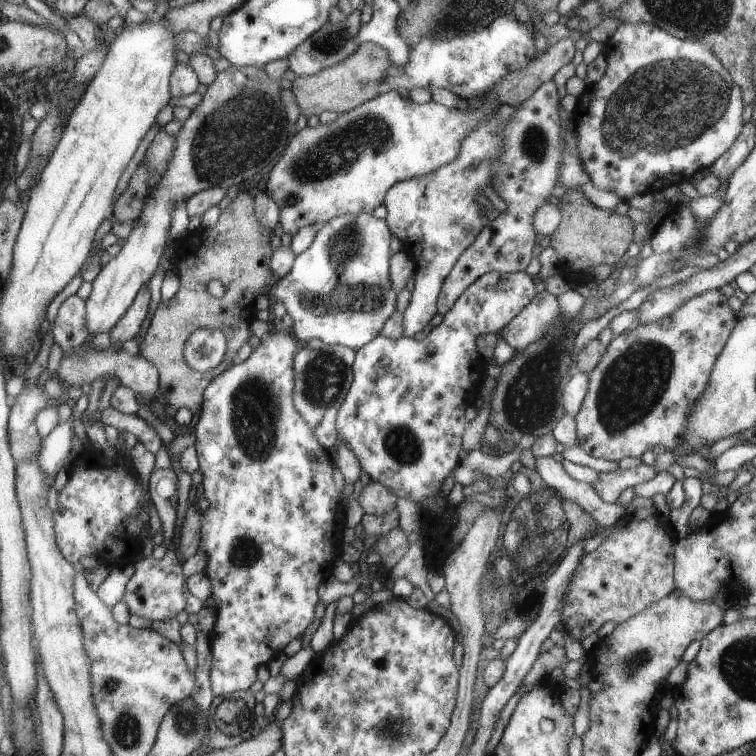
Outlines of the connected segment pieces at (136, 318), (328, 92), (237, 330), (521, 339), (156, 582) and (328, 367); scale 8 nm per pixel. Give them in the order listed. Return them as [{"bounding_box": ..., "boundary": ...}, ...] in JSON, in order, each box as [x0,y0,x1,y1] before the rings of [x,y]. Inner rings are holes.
[{"bounding_box":[108,287,149,343],"boundary":[[[143,287],[135,295],[134,302],[130,304],[129,310],[110,328],[108,332],[110,342],[116,340],[123,343],[127,339],[136,338],[140,324],[147,314],[148,304],[149,292],[147,287]]]},{"bounding_box":[291,41,390,118],"boundary":[[[364,41],[341,62],[321,69],[312,75],[295,77],[291,91],[300,108],[300,113],[303,113],[306,118],[310,115],[318,116],[324,110],[336,112],[338,115],[379,95],[378,88],[390,66],[387,51],[383,47]]]},{"bounding_box":[138,192,279,414],"boundary":[[[238,192],[220,211],[213,228],[195,229],[185,239],[189,255],[183,256],[177,270],[180,287],[168,301],[160,302],[144,338],[138,344],[138,354],[152,361],[158,372],[157,396],[170,408],[187,408],[192,414],[201,406],[203,389],[215,376],[233,365],[239,347],[249,338],[251,304],[255,296],[266,294],[279,280],[270,271],[269,247],[271,229],[260,224],[254,212],[254,200],[247,192]],[[209,280],[219,280],[224,286],[221,297],[211,297],[205,288]],[[197,329],[220,330],[227,339],[220,367],[205,373],[193,370],[183,358],[185,339]]]},{"bounding_box":[496,290,561,352],"boundary":[[[547,290],[536,294],[501,331],[496,334],[513,348],[514,352],[525,351],[529,344],[541,339],[546,328],[561,318],[557,297]]]},{"bounding_box":[122,546,186,621],"boundary":[[[171,546],[169,552],[166,552],[161,559],[153,559],[147,554],[133,564],[133,574],[126,582],[122,594],[129,614],[135,614],[135,616],[152,621],[170,619],[183,610],[186,599],[183,597],[181,588],[184,583],[181,579],[181,567],[175,558],[175,553],[174,546]]]},{"bounding_box":[293,343,355,448],"boundary":[[[323,343],[319,349],[311,349],[300,345],[294,356],[294,388],[293,403],[298,413],[314,430],[320,445],[325,448],[337,444],[334,427],[337,409],[343,402],[352,381],[352,362],[355,350],[343,345],[328,345]]]}]

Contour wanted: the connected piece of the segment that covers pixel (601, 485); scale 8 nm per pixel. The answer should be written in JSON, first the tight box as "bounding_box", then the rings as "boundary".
{"bounding_box":[590,460,654,503],"boundary":[[[645,460],[641,464],[634,464],[634,467],[630,469],[617,467],[616,470],[597,473],[596,481],[590,485],[603,502],[615,503],[615,496],[624,488],[645,482],[645,480],[653,477],[654,474],[651,463]]]}

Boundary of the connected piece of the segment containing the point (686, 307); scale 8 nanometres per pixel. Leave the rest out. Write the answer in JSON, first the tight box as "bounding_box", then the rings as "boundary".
{"bounding_box":[574,289,735,462],"boundary":[[[709,289],[692,296],[668,315],[637,325],[613,336],[600,361],[588,375],[588,387],[580,409],[574,414],[576,444],[593,458],[618,462],[620,458],[637,458],[653,446],[670,451],[682,443],[690,410],[705,391],[710,372],[735,327],[735,314],[719,289]]]}

